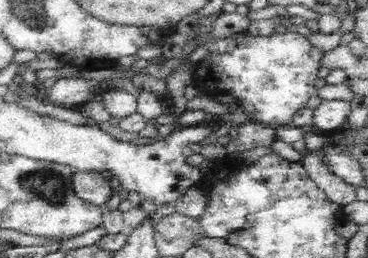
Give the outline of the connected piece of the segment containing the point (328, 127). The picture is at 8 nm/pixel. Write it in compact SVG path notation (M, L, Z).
M339 99L324 101L313 111L313 130L330 134L346 123L351 113L351 103Z

